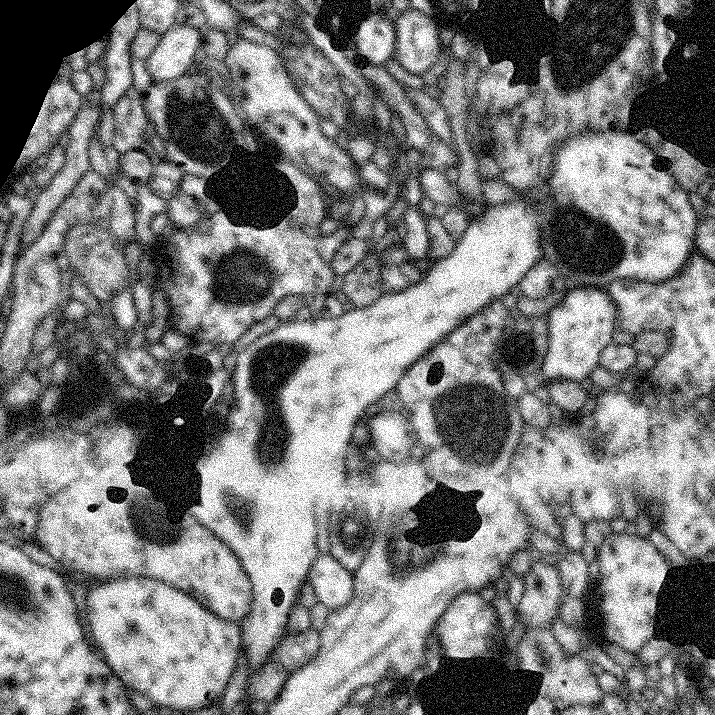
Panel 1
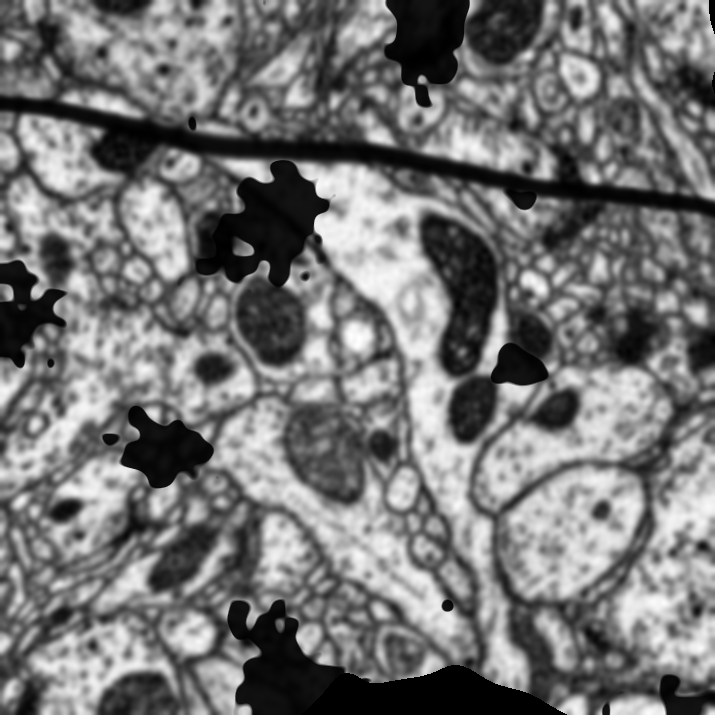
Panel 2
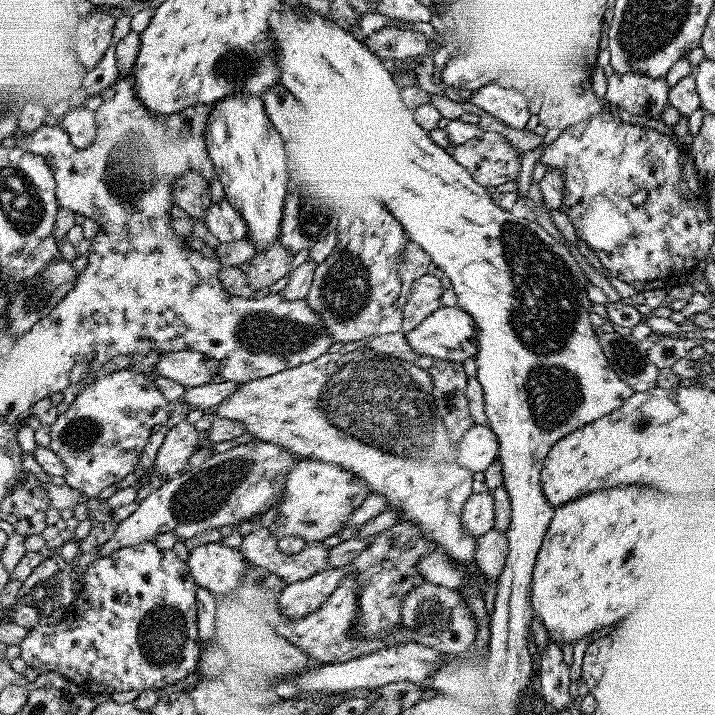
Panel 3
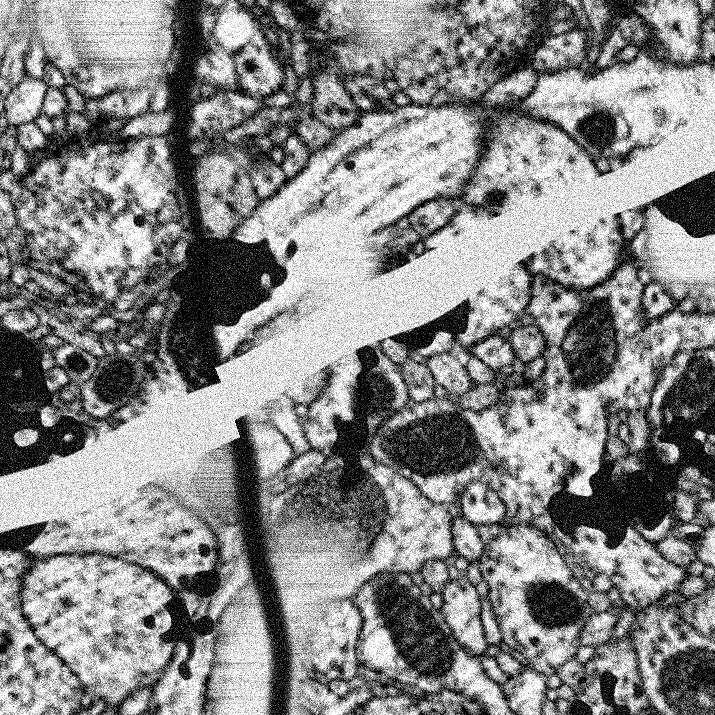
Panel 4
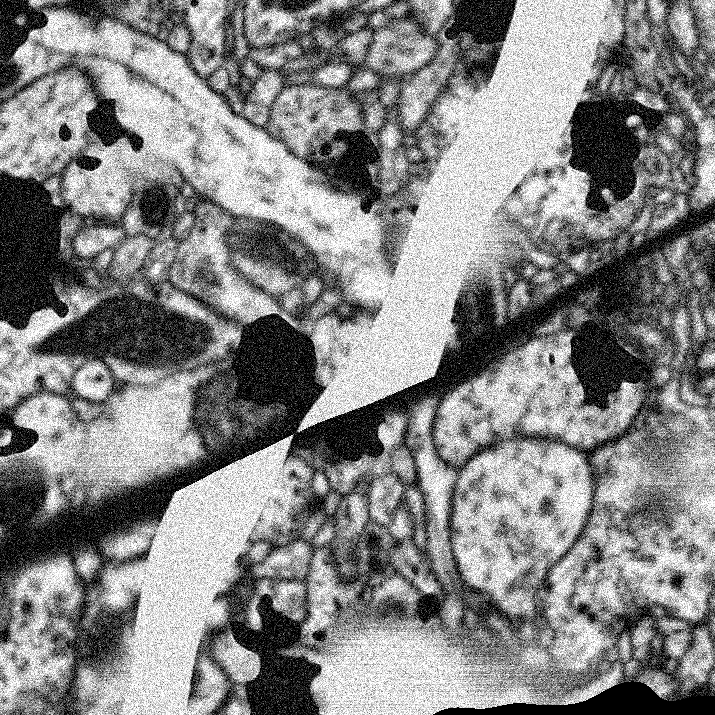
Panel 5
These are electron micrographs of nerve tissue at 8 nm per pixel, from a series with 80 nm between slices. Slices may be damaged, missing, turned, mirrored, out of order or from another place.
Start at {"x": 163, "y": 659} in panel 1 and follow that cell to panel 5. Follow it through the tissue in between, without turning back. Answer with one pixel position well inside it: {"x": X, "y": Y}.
{"x": 513, "y": 514}

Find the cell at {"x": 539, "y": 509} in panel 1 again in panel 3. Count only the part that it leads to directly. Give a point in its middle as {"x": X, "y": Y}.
{"x": 202, "y": 397}

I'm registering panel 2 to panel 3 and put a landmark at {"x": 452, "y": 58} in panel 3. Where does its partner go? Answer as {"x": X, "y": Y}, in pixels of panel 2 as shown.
{"x": 303, "y": 75}

